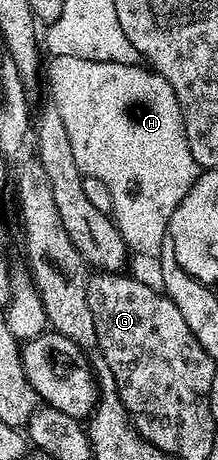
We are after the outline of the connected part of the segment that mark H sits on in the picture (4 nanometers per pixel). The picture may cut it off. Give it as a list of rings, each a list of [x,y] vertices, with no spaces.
[[[76,55],[51,56],[50,60],[50,93],[52,104],[60,113],[64,121],[65,130],[68,131],[69,142],[72,145],[72,155],[78,164],[81,174],[100,179],[104,187],[108,187],[108,195],[112,195],[112,218],[115,227],[119,229],[122,241],[127,250],[134,255],[152,255],[157,258],[162,251],[162,244],[166,238],[168,219],[172,211],[180,203],[192,187],[192,183],[199,175],[196,159],[192,159],[192,151],[188,147],[188,135],[184,135],[184,115],[180,111],[180,103],[176,99],[176,91],[172,91],[172,83],[145,64],[129,65],[128,63],[108,63],[107,61],[93,61],[92,59],[76,59]]]

